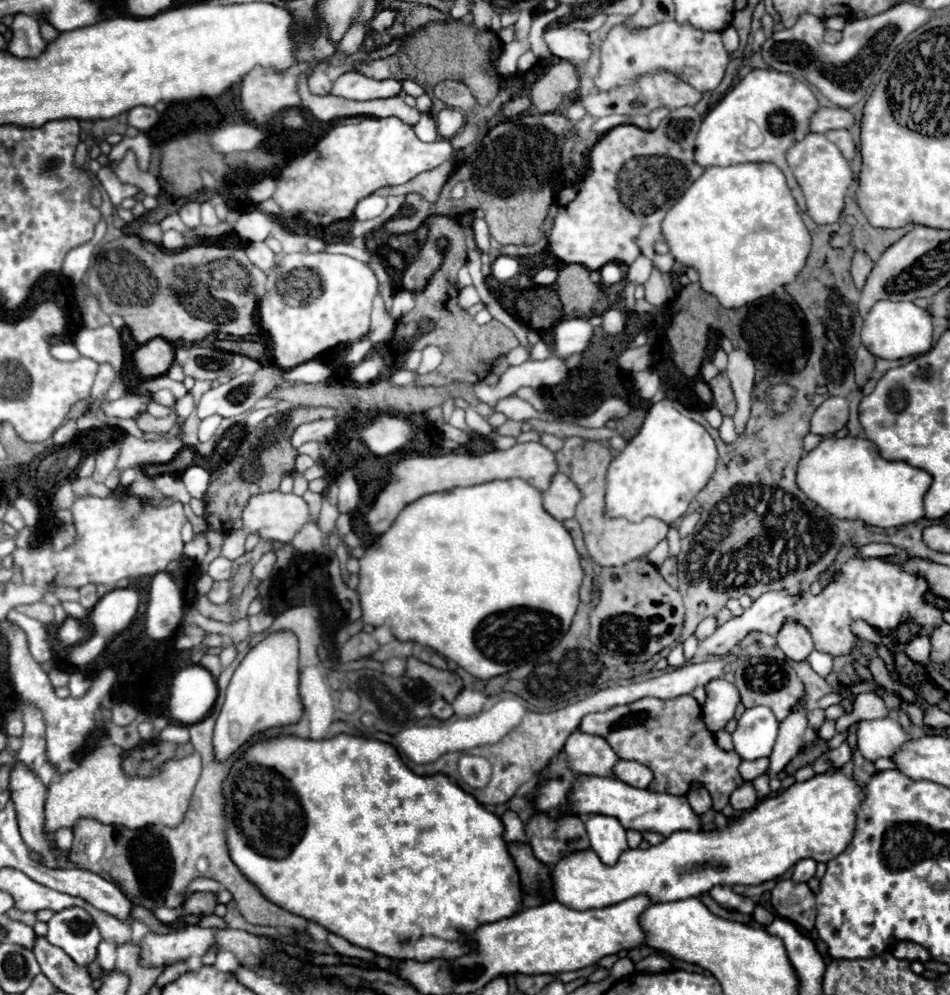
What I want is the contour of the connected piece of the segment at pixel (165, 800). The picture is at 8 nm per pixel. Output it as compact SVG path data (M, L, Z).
M100 742L78 760L76 768L60 774L48 786L46 834L54 834L62 826L74 828L80 818L96 818L102 824L126 828L142 828L160 822L164 826L178 826L182 822L200 776L200 754L192 752L184 758L170 758L148 778L126 774L122 756L124 750L120 746Z

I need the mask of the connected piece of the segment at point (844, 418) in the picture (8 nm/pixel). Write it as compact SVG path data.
M828 398L824 400L812 416L812 434L834 436L848 422L848 400Z

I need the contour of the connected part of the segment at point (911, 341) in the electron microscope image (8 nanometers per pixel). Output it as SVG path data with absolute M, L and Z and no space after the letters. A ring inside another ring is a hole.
M880 300L866 314L860 338L862 338L862 344L876 358L898 360L898 358L918 356L928 352L928 348L932 346L932 318L924 308L918 308L914 302Z

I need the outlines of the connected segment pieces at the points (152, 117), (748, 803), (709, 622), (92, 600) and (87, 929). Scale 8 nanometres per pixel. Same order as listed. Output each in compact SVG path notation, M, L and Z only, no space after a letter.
M136 106L128 112L128 124L134 126L136 130L150 130L156 122L160 120L158 112L150 106Z
M746 782L746 784L740 786L738 790L734 790L732 796L730 796L730 804L732 804L736 810L750 810L750 808L756 806L756 802L758 802L756 790L752 788L750 782Z
M714 616L704 618L704 620L698 624L698 628L696 628L696 636L698 636L698 640L704 640L704 636L710 636L710 634L716 630L716 626L718 626L718 622L716 622Z
M86 586L86 592L82 592L82 590L80 590L80 604L82 604L86 610L92 610L96 602L98 602L96 586L94 586L94 592L92 592L92 588L88 588L88 586Z
M78 906L54 912L46 938L50 944L62 948L78 966L88 966L96 958L96 948L102 940L94 920Z

